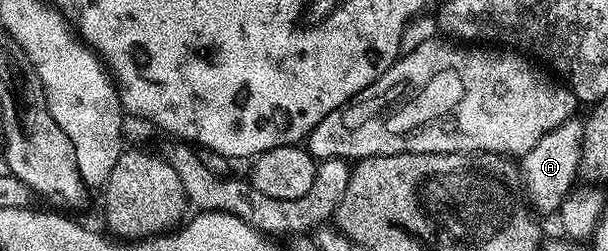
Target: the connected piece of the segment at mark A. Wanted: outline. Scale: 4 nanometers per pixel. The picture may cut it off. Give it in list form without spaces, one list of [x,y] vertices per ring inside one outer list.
[[[579,117],[567,119],[557,125],[557,129],[545,133],[545,137],[541,137],[541,141],[537,141],[537,145],[529,149],[529,153],[521,156],[521,179],[531,205],[540,216],[547,215],[550,211],[551,214],[558,212],[563,200],[576,186],[575,175],[580,174],[579,162],[583,152],[584,124],[584,120],[579,120]]]

